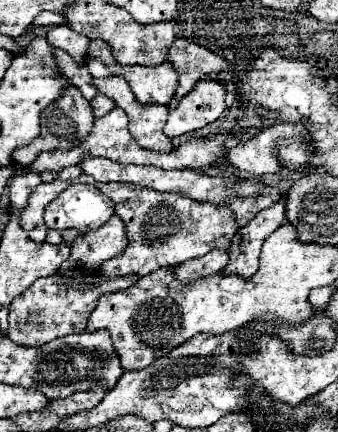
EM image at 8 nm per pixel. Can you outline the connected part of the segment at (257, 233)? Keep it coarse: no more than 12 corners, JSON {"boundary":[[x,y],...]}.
{"boundary":[[288,196],[236,232],[222,274],[256,274],[260,248],[286,220]]}

